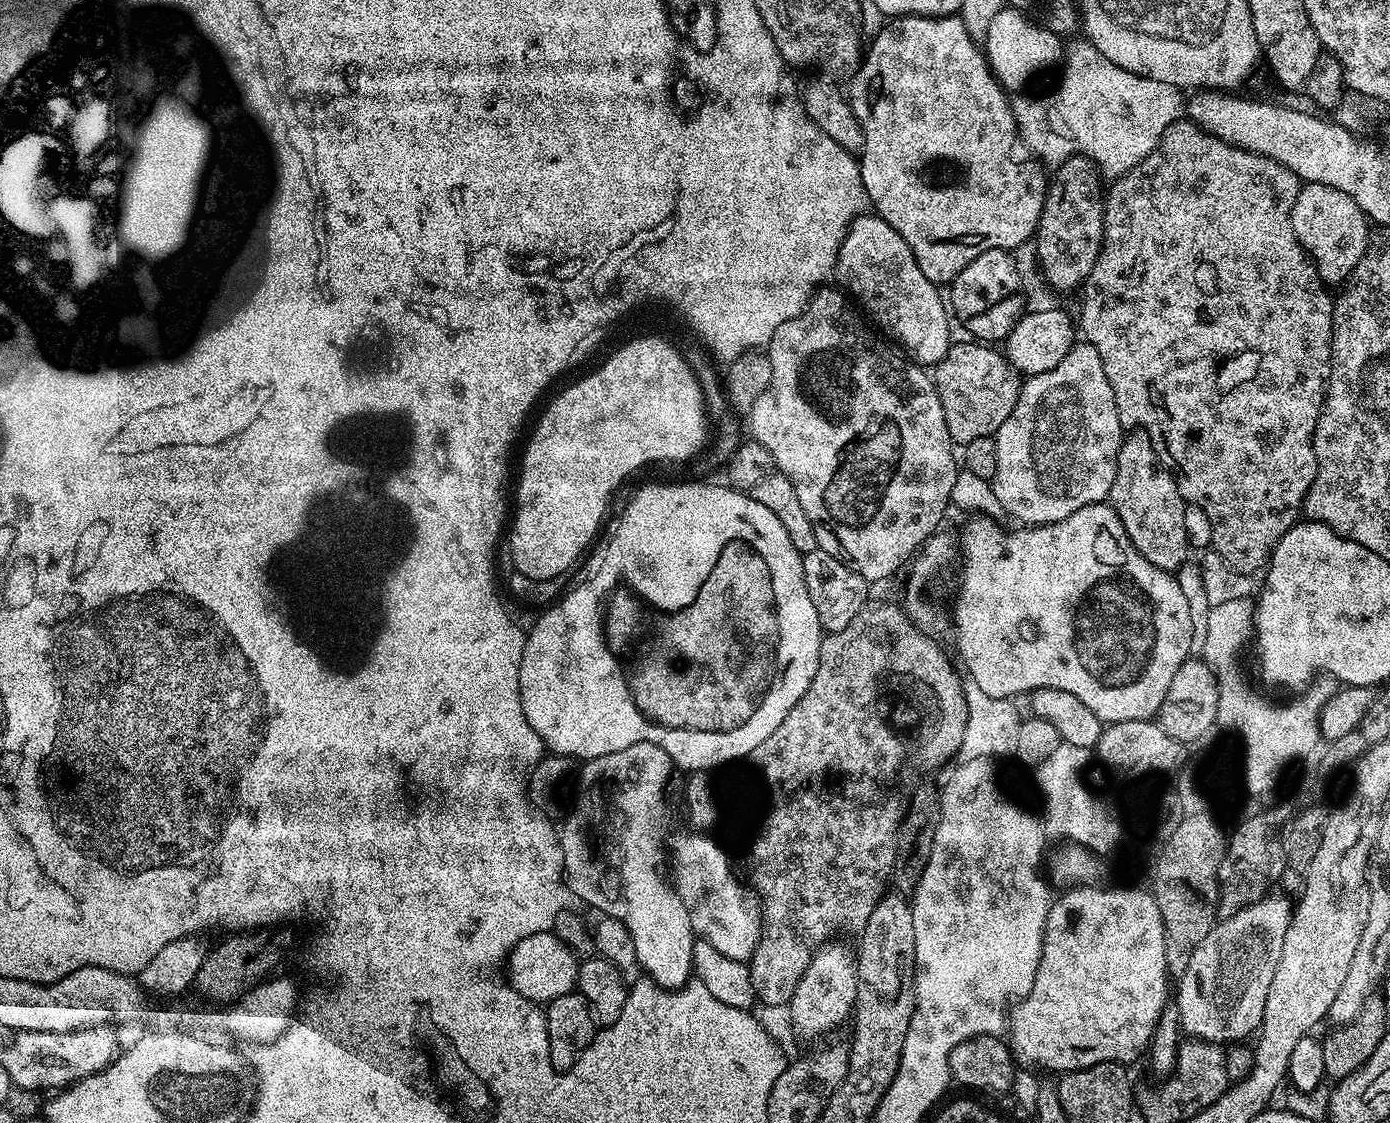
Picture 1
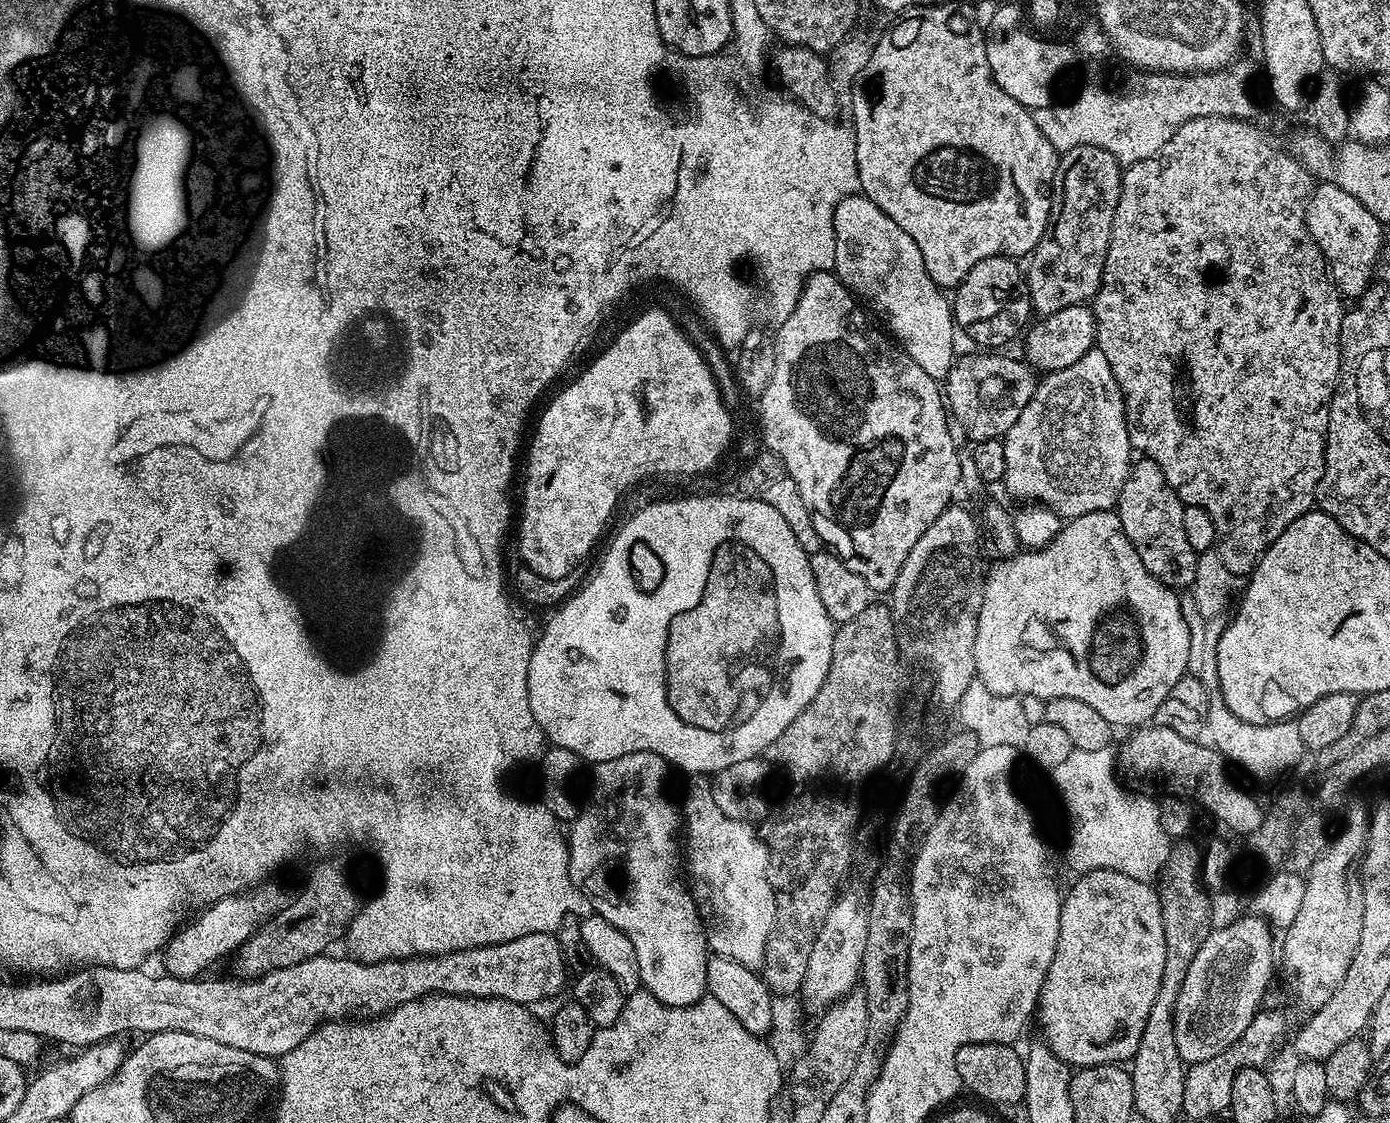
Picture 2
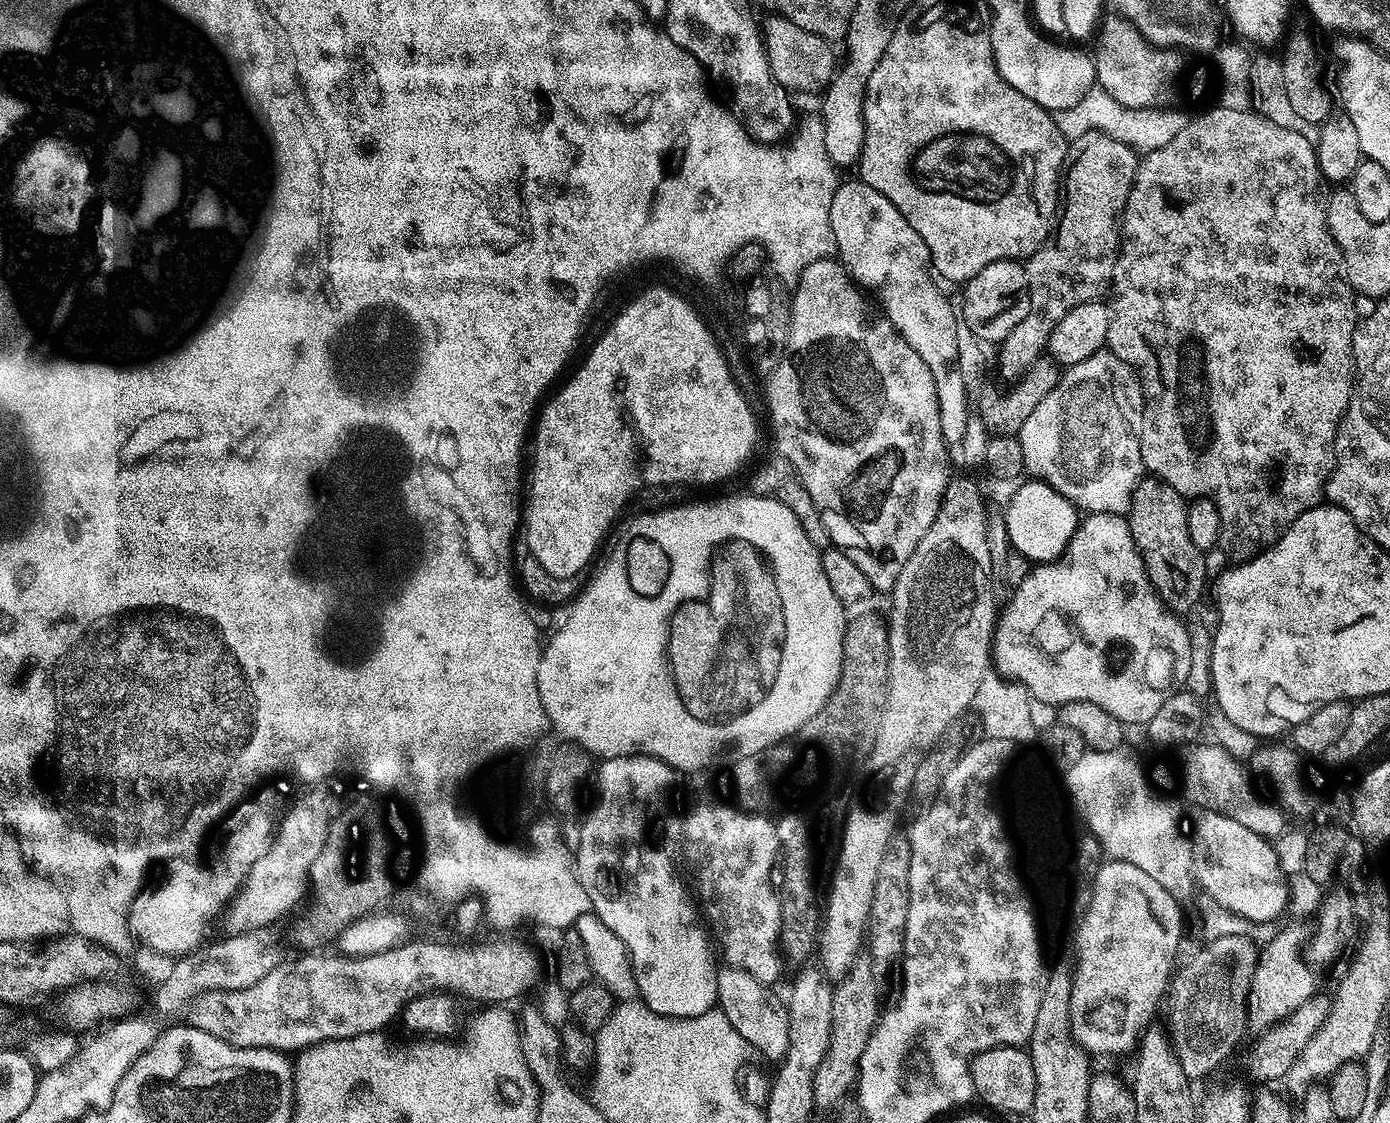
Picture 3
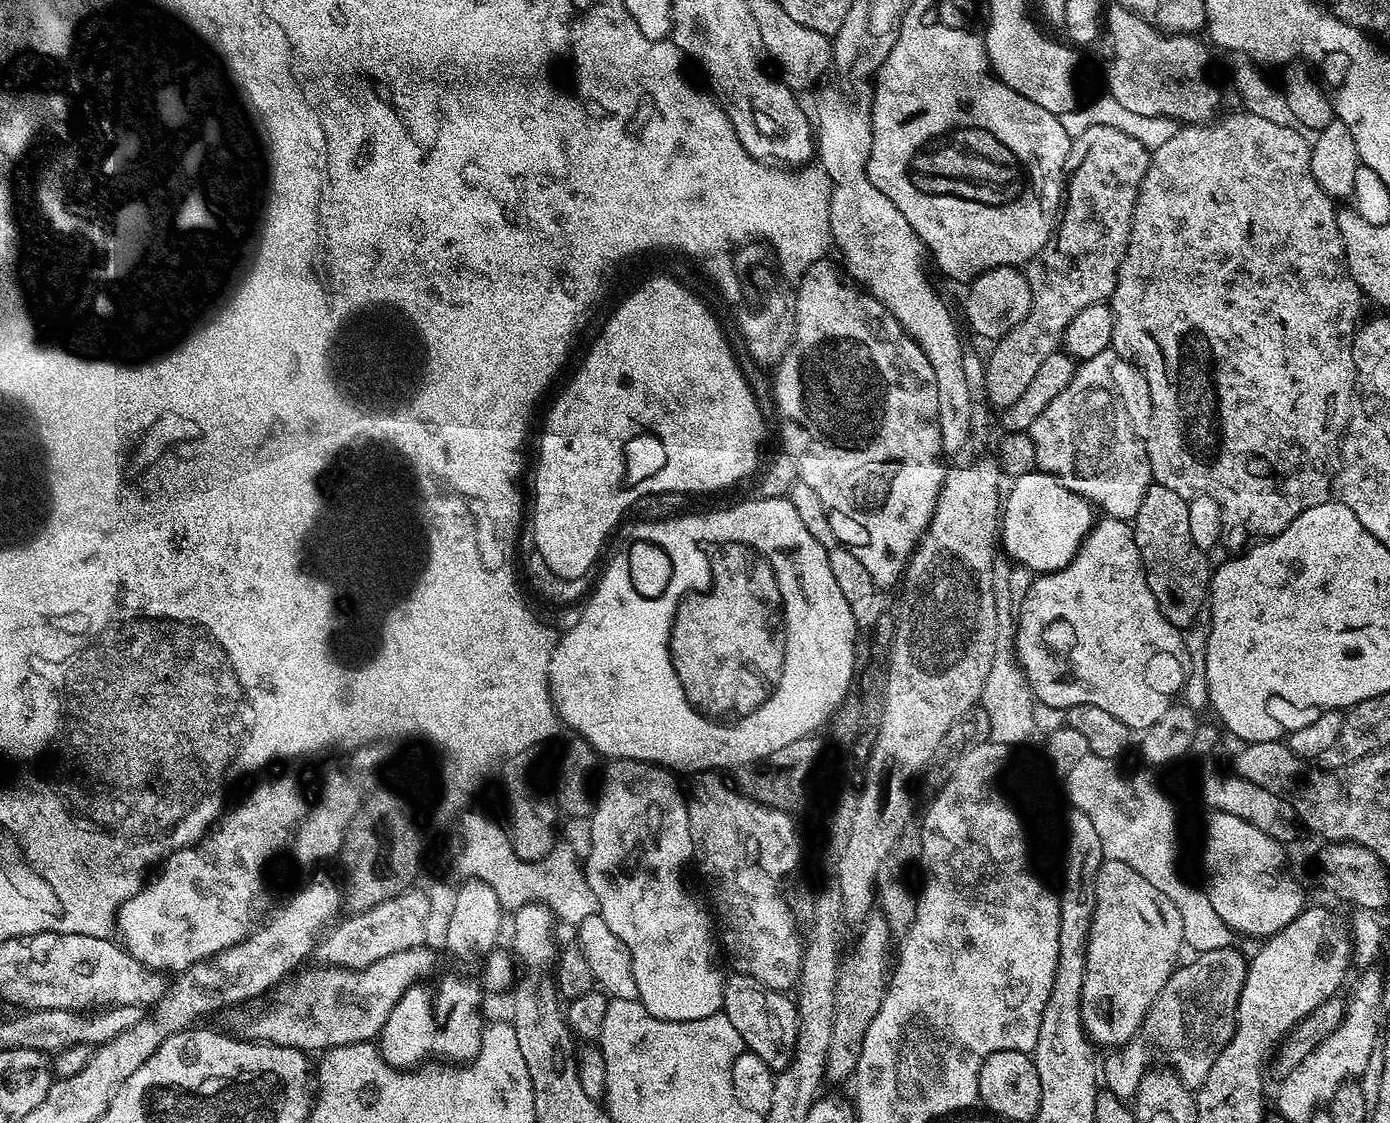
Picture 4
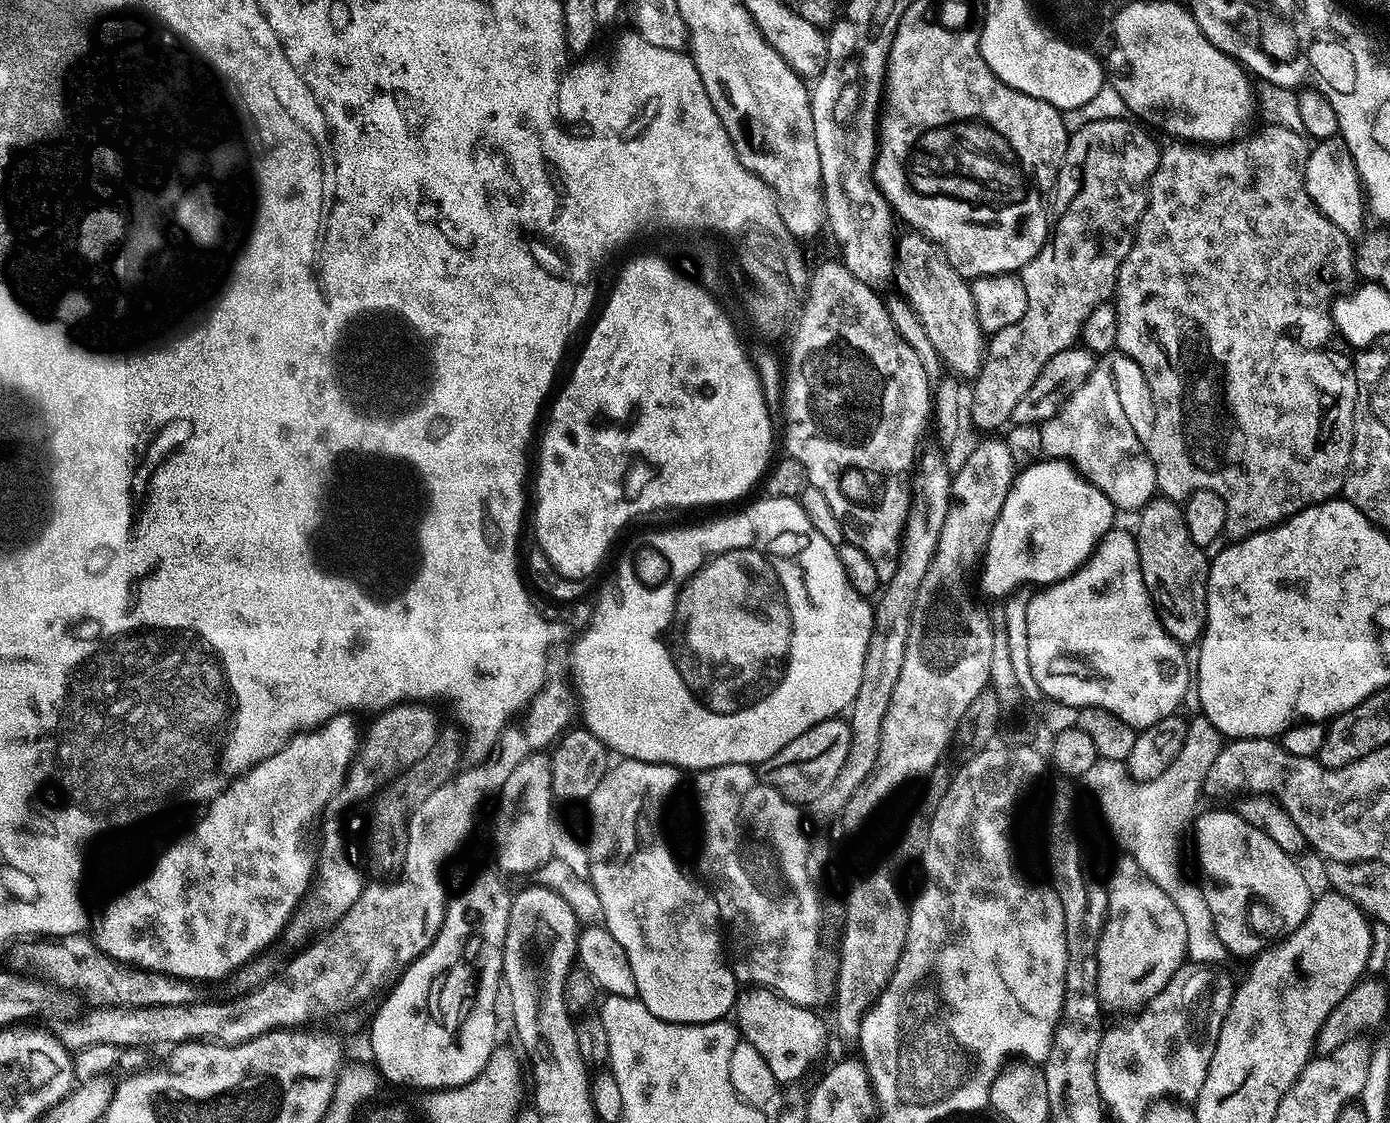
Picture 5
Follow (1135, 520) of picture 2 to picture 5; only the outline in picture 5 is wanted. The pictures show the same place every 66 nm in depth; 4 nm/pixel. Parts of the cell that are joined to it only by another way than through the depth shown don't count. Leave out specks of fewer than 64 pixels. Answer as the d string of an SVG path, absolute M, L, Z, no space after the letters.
M1153 498L1139 509L1139 516L1140 525L1134 528L1134 535L1146 590L1152 596L1152 602L1156 606L1156 612L1160 615L1161 622L1164 623L1164 629L1178 643L1185 646L1195 645L1204 635L1204 619L1208 613L1206 598L1208 597L1209 553L1200 548L1194 542L1194 538L1190 538L1190 530L1186 530L1184 509L1177 501L1167 498Z

